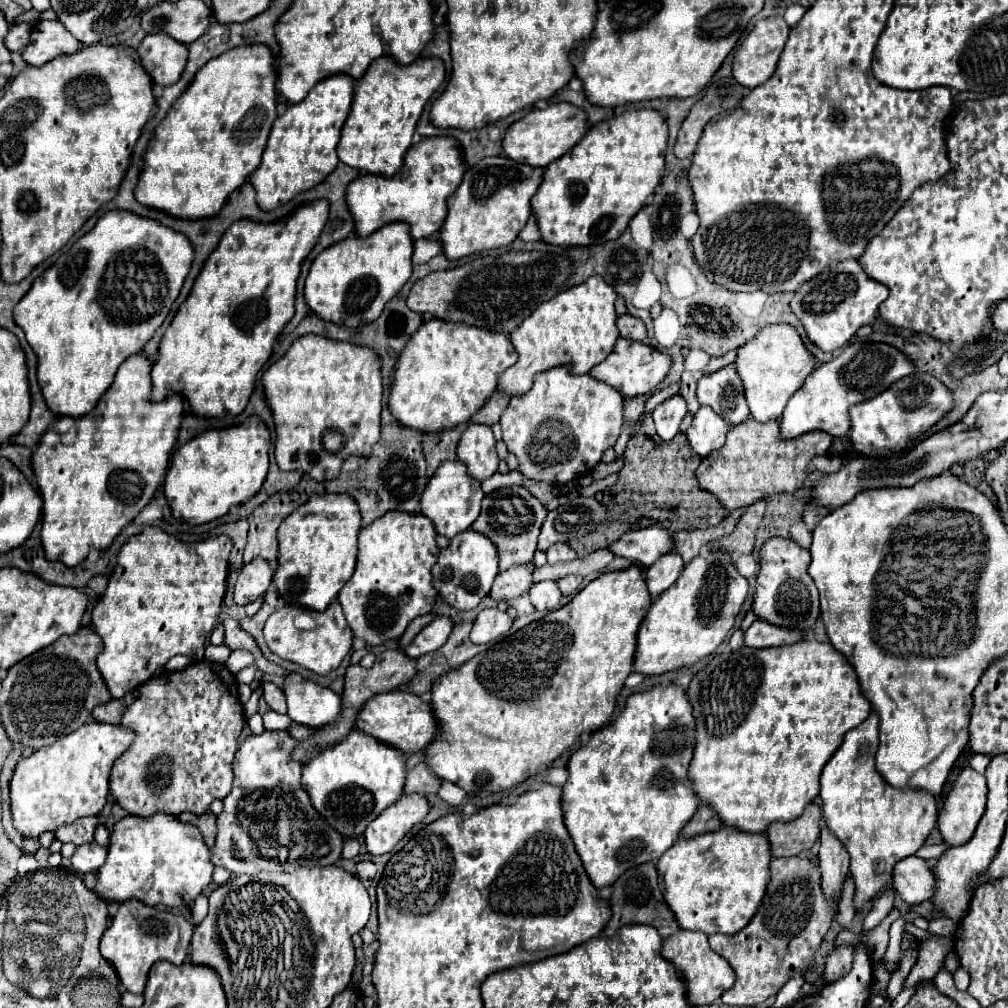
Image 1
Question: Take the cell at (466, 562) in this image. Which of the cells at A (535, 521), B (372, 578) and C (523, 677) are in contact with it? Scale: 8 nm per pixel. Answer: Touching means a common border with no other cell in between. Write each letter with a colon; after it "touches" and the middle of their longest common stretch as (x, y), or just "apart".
A: touches (491, 542)
B: touches (431, 575)
C: apart

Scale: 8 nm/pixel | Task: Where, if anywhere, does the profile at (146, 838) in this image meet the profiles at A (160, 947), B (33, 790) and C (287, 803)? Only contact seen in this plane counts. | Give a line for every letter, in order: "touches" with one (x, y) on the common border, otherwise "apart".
A: touches (146, 904)
B: apart
C: touches (210, 858)

